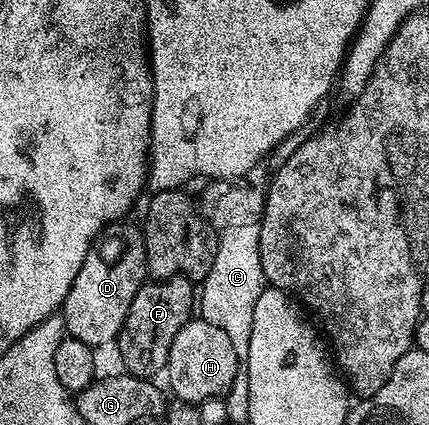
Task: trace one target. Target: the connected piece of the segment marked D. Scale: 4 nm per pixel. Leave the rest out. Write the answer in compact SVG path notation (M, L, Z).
M139 227L128 228L124 232L124 249L113 264L103 264L100 260L89 258L85 260L82 270L78 270L74 286L70 286L70 294L66 294L64 299L62 315L65 333L78 338L78 342L93 346L115 340L126 322L126 314L130 314L134 294L138 294L148 279L144 233Z

